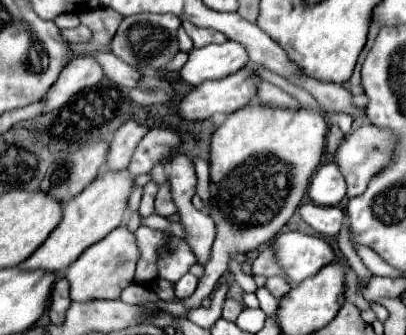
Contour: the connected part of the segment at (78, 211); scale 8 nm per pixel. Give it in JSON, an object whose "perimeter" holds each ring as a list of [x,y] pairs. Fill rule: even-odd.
{"perimeter":[[[104,171],[100,173],[76,199],[70,199],[64,203],[64,217],[60,225],[52,231],[52,235],[46,239],[40,249],[28,257],[24,263],[20,263],[22,269],[44,269],[44,271],[62,271],[72,261],[80,257],[84,249],[104,239],[112,229],[116,229],[126,211],[128,211],[128,197],[134,187],[134,177],[130,171]]]}

